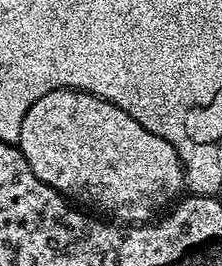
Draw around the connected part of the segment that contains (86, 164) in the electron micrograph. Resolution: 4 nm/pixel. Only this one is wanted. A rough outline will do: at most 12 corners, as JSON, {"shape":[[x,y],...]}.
{"shape":[[54,89],[25,111],[33,175],[119,223],[185,189],[173,143]]}

